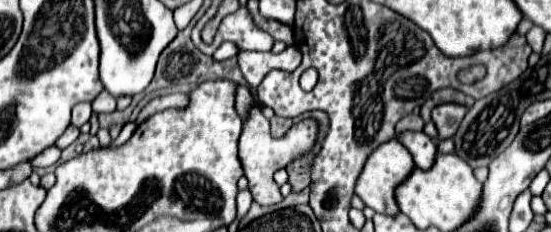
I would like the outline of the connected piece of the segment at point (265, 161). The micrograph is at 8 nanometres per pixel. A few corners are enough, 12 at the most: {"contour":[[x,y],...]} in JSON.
{"contour":[[251,108],[239,138],[248,189],[267,206],[283,198],[273,174],[309,154],[319,122],[305,118],[285,136]]}

